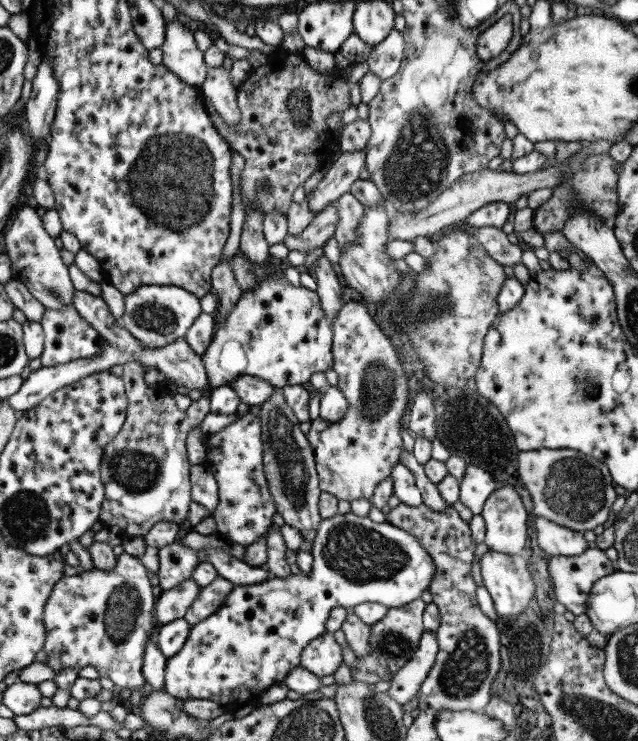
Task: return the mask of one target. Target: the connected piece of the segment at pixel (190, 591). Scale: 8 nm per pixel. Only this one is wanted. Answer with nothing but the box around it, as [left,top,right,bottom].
[153,578,200,625]

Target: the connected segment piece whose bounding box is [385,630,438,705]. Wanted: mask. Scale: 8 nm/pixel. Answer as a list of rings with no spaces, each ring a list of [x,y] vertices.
[[[423,631],[413,656],[389,680],[387,693],[400,705],[416,696],[417,689],[424,676],[434,663],[437,652],[436,634]]]

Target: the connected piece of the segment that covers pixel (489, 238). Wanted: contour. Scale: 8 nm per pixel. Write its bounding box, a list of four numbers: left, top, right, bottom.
[474,226,522,266]

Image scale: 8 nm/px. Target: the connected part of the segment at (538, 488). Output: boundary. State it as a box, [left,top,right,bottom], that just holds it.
[517,448,616,533]

